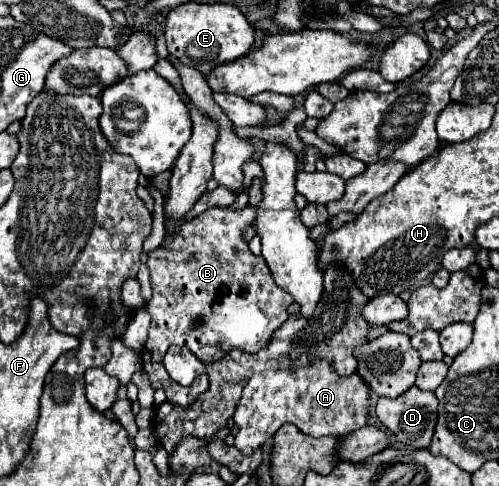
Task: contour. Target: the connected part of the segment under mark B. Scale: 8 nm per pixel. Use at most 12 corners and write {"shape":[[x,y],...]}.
{"shape":[[212,207],[148,253],[142,369],[170,403],[172,345],[204,363],[260,351],[294,303]]}

